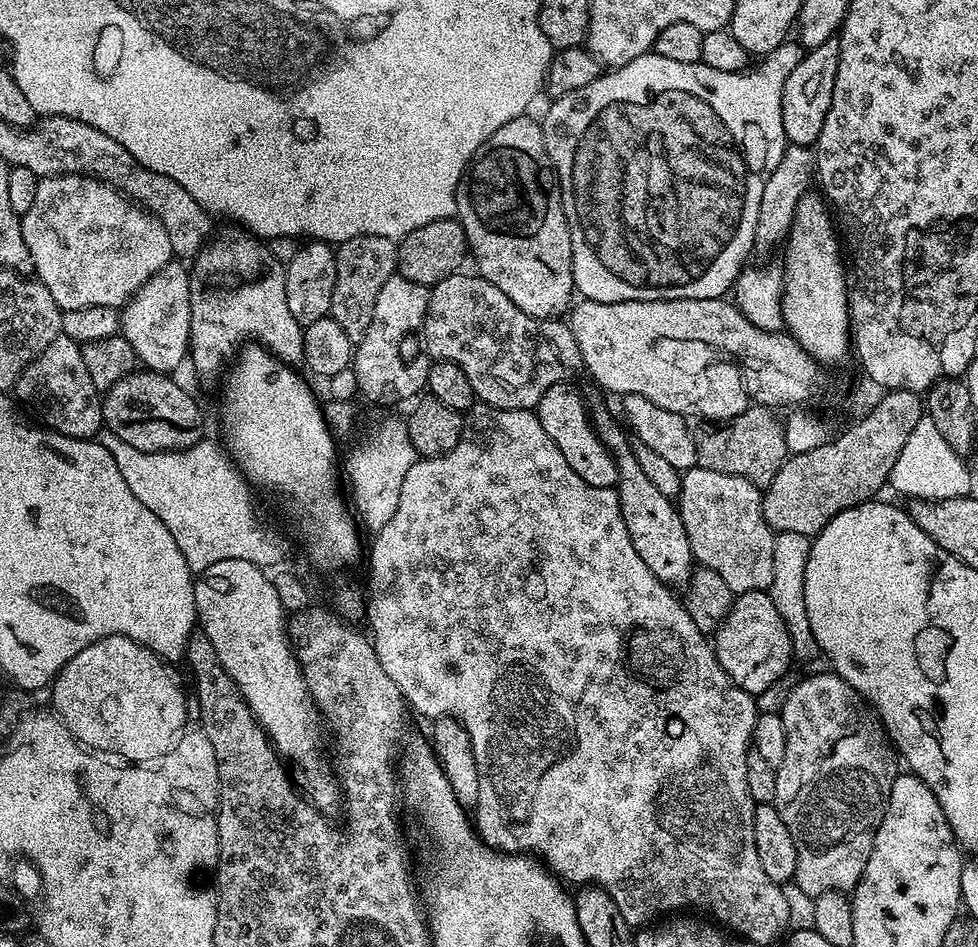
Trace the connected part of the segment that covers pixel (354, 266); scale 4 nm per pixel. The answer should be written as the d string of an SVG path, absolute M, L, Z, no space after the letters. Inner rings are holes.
M359 236L342 242L336 248L336 277L334 278L334 294L330 315L346 334L350 334L353 342L359 342L370 326L370 318L374 318L374 301L386 278L397 275L396 249L397 241L381 236Z

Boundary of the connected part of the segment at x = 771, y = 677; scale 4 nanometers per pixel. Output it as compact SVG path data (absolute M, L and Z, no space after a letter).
M767 591L741 592L732 601L730 614L714 634L716 657L732 681L744 692L760 693L790 672L794 664L790 630L782 622Z

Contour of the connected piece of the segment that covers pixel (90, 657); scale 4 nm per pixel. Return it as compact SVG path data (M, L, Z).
M110 635L74 656L60 671L50 686L53 711L71 734L83 746L94 752L116 754L132 764L150 764L159 761L176 744L176 738L185 729L188 704L182 680L169 661L157 652L126 638Z

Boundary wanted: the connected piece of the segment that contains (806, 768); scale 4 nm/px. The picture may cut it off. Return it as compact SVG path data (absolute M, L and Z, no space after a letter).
M831 670L820 672L817 676L800 678L786 699L782 715L786 726L786 758L782 758L782 762L776 767L776 798L774 803L782 822L786 822L786 830L790 830L790 834L797 843L798 866L796 867L794 884L797 884L808 895L808 898L815 898L827 892L851 893L862 878L862 870L866 870L866 862L870 862L870 850L874 842L874 834L882 822L890 798L890 790L898 775L898 769L896 769L898 753L892 741L888 739L888 734L880 722L880 717L876 715L868 701Z

